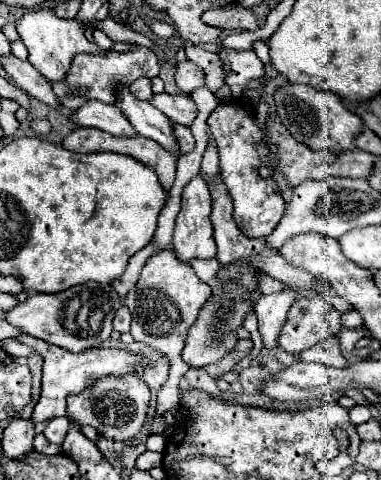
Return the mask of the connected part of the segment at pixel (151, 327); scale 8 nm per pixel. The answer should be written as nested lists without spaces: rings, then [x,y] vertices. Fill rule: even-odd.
[[[163,250],[155,256],[151,256],[139,276],[139,282],[125,298],[127,308],[131,310],[131,336],[137,342],[143,342],[161,354],[169,358],[169,378],[161,386],[157,394],[157,408],[151,422],[151,434],[165,434],[169,424],[165,422],[163,414],[171,408],[179,406],[179,380],[189,370],[187,364],[179,360],[179,352],[183,350],[183,340],[187,336],[189,326],[195,322],[195,316],[199,314],[199,308],[211,298],[211,288],[197,278],[193,268],[187,262],[177,260],[177,256],[171,250]]]

